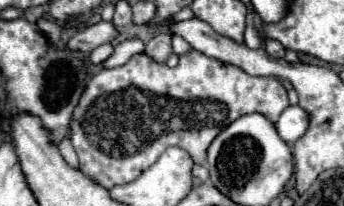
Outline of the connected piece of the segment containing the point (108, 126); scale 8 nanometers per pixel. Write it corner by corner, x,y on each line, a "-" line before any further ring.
194,49
190,53
184,53
174,69
156,63
142,53
130,57
128,63
120,67
102,69
86,83
86,89
82,91
82,97
72,115
70,139
78,153
80,169
102,187
112,189
114,185
134,181
164,153
164,149
172,145
180,145
190,153
194,163
204,165
210,141
214,141
214,137
218,137
218,133
226,129
232,121
246,113
256,111
268,117
272,123
276,123
286,107
288,107
286,89
276,77
248,75
236,65
226,65

